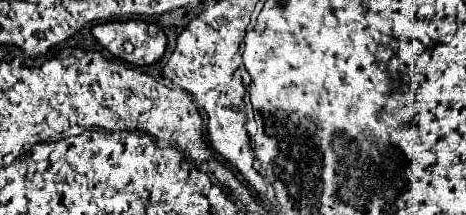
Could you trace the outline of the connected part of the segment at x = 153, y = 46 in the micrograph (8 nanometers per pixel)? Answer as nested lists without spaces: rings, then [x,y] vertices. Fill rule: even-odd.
[[[141,19],[97,24],[93,36],[115,58],[133,66],[149,66],[161,60],[167,48],[163,30]]]

